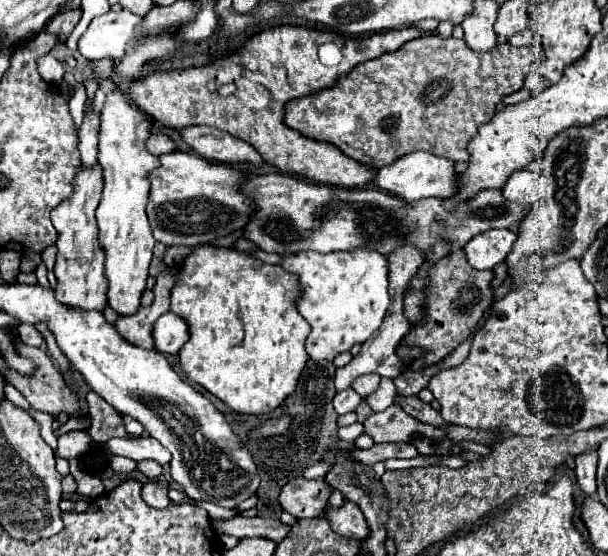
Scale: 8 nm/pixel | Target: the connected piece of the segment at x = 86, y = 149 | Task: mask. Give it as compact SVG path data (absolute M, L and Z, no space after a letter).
M89 110L79 132L79 152L81 164L85 164L85 168L91 168L98 163L98 128L99 118L93 114L93 110Z

